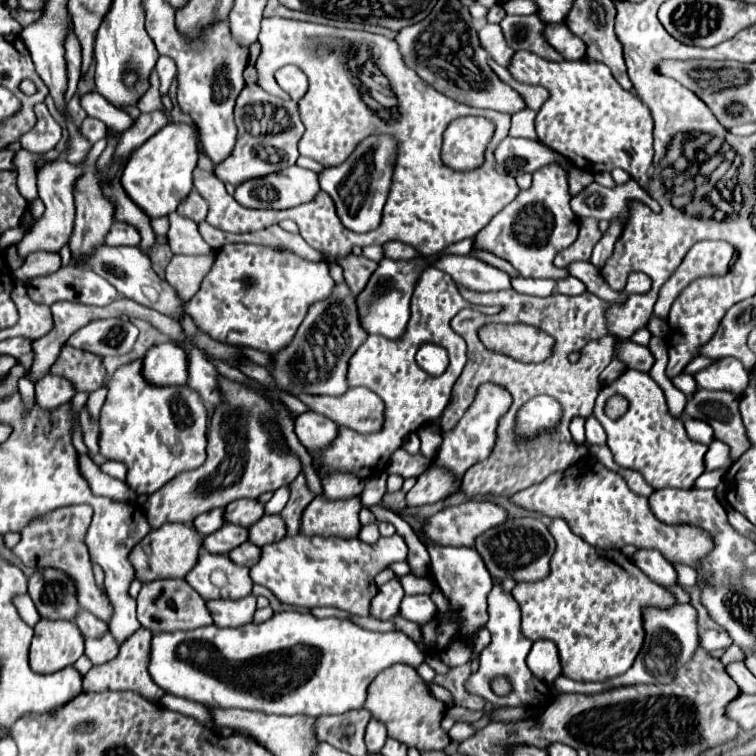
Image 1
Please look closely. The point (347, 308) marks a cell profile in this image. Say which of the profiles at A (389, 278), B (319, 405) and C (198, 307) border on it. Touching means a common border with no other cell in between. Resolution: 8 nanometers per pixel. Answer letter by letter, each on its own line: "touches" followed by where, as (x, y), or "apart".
A: touches (359, 316)
B: touches (324, 395)
C: touches (304, 318)

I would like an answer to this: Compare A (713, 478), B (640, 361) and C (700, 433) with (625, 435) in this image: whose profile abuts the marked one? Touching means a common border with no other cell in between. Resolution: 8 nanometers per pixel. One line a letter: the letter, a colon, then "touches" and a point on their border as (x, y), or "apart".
A: touches (698, 477)
B: touches (638, 369)
C: touches (689, 437)

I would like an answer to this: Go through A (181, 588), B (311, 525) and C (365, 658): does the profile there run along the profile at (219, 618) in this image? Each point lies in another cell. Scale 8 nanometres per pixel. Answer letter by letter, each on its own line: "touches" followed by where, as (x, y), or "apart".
A: touches (208, 611)
B: apart
C: touches (230, 626)

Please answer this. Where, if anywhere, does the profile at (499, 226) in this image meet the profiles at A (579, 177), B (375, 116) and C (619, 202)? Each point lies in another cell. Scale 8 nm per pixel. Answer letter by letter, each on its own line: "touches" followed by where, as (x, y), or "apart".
A: touches (566, 184)
B: touches (502, 209)
C: touches (572, 208)

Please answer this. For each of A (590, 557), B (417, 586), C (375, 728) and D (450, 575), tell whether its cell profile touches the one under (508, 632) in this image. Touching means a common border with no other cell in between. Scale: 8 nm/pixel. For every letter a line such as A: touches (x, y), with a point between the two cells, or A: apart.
A: touches (521, 617)
B: apart
C: apart
D: touches (487, 603)

